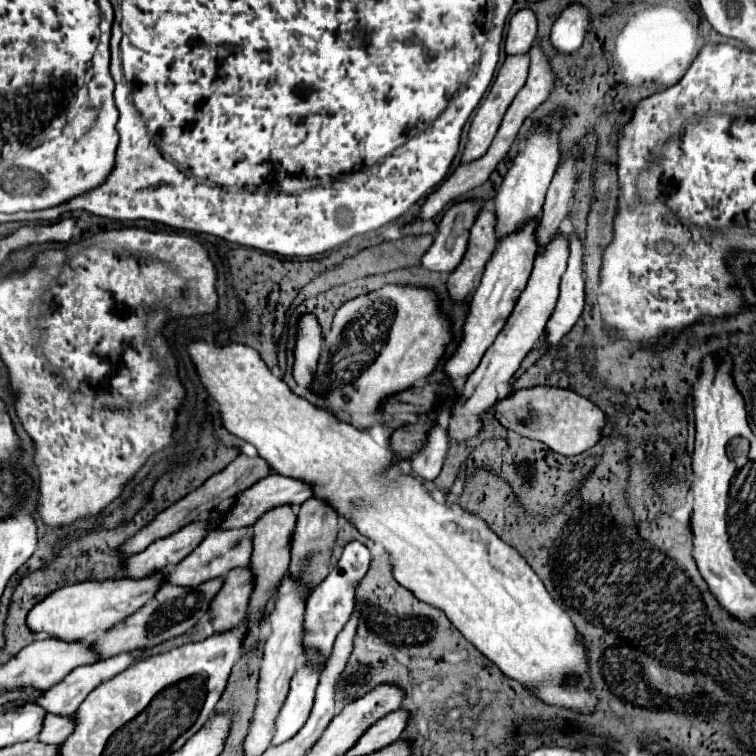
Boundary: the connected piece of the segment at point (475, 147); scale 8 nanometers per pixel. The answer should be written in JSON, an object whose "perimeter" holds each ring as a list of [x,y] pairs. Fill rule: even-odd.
{"perimeter":[[[530,55],[506,57],[504,65],[500,67],[500,71],[496,75],[496,81],[494,81],[490,93],[486,95],[486,99],[482,101],[482,105],[478,107],[478,111],[476,111],[472,123],[470,123],[468,143],[464,147],[460,163],[476,161],[476,159],[480,159],[488,151],[488,147],[490,147],[490,143],[492,143],[492,139],[494,139],[494,135],[496,135],[496,131],[498,131],[498,127],[502,123],[502,115],[506,113],[506,107],[510,107],[510,99],[514,99],[514,95],[522,89],[522,83],[526,83],[526,79],[528,79],[528,67],[530,67]]]}

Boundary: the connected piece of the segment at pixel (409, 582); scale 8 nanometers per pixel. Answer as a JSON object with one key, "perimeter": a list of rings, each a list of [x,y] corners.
{"perimeter":[[[188,339],[188,355],[208,397],[218,403],[222,425],[232,435],[252,443],[258,449],[258,455],[270,463],[274,473],[308,483],[312,487],[312,497],[328,503],[338,517],[354,525],[364,537],[380,543],[388,551],[392,575],[402,587],[414,593],[414,597],[442,609],[454,627],[480,653],[494,661],[504,675],[532,689],[532,693],[536,693],[544,703],[582,713],[594,711],[598,699],[590,691],[560,685],[570,673],[586,673],[586,647],[582,645],[574,623],[562,607],[554,603],[526,559],[502,541],[480,515],[458,515],[446,503],[436,503],[426,487],[410,475],[408,467],[392,455],[390,447],[374,443],[368,431],[358,431],[348,423],[338,423],[338,419],[328,411],[296,397],[280,377],[270,373],[254,347],[236,341],[220,345],[212,339]]]}

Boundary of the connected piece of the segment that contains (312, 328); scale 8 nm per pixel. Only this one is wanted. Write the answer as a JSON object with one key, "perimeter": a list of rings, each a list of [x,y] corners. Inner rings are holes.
{"perimeter":[[[304,313],[298,317],[296,345],[294,345],[294,367],[292,375],[298,385],[310,391],[310,381],[314,377],[314,369],[318,363],[318,355],[322,349],[322,329],[314,313]]]}

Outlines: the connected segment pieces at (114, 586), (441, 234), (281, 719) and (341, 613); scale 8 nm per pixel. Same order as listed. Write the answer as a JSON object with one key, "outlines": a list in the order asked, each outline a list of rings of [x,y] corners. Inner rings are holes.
{"outlines":[[[[150,575],[148,579],[106,579],[68,585],[46,595],[40,603],[36,603],[26,617],[26,625],[32,633],[46,633],[50,637],[58,637],[62,641],[72,643],[84,641],[92,635],[108,631],[128,615],[136,613],[156,595],[160,585],[162,575]]],[[[462,203],[452,205],[438,227],[438,237],[434,239],[432,247],[422,257],[422,267],[428,271],[442,271],[452,273],[464,257],[468,247],[470,225],[476,217],[474,209],[464,209]]],[[[306,653],[300,669],[292,677],[290,693],[276,719],[276,733],[272,739],[274,745],[280,745],[280,743],[292,739],[304,727],[304,723],[312,711],[314,691],[318,685],[318,671],[320,671],[318,667],[314,667],[314,661],[316,661],[316,655]]],[[[350,541],[344,547],[344,553],[336,567],[328,573],[328,577],[312,591],[312,595],[306,601],[306,635],[302,635],[302,647],[304,651],[322,651],[322,667],[326,665],[326,659],[330,657],[330,651],[334,647],[334,639],[338,637],[338,631],[346,625],[346,619],[350,619],[354,611],[354,587],[358,581],[366,575],[370,567],[370,551],[360,541]]]]}

